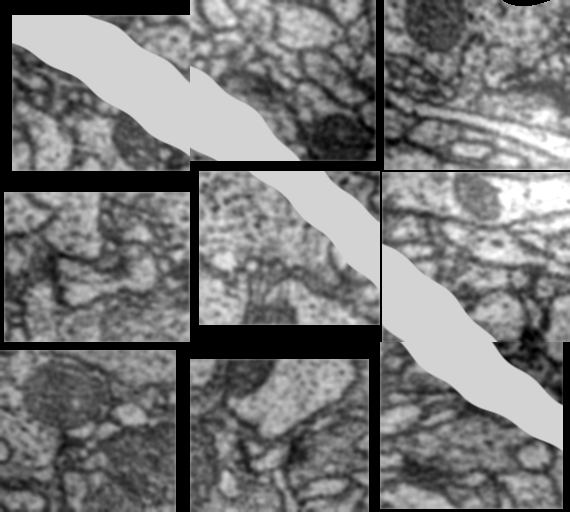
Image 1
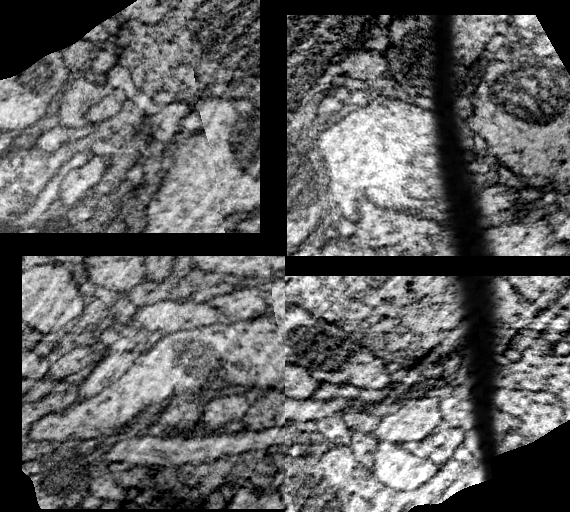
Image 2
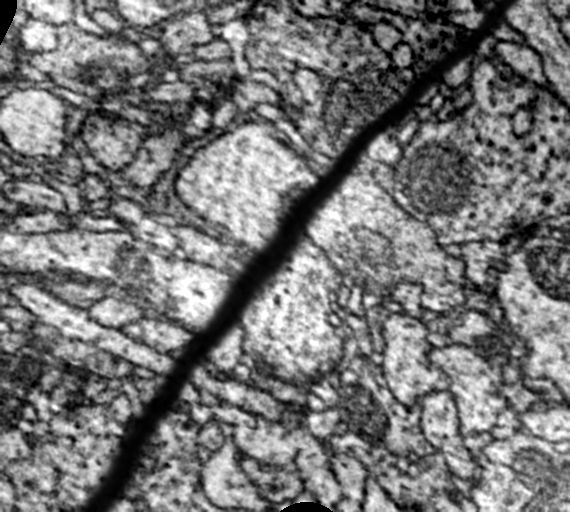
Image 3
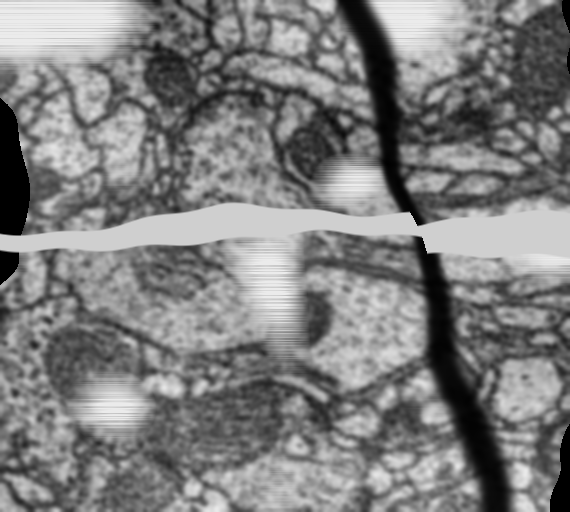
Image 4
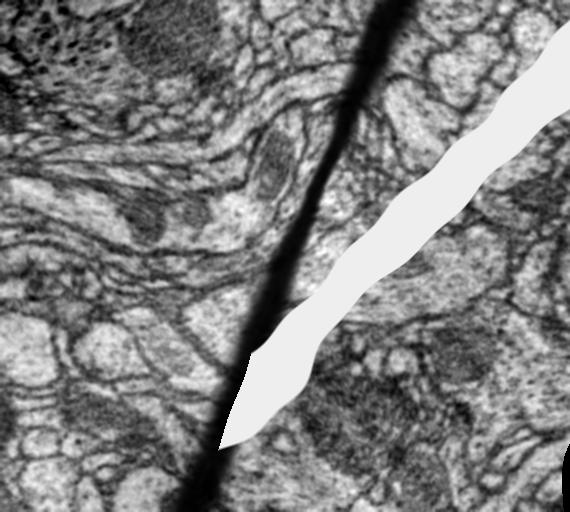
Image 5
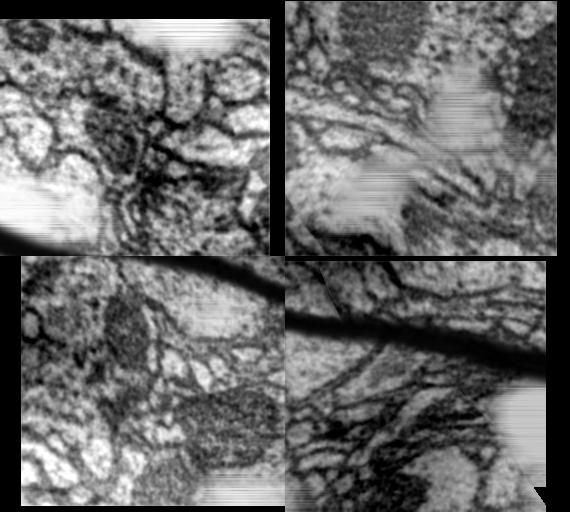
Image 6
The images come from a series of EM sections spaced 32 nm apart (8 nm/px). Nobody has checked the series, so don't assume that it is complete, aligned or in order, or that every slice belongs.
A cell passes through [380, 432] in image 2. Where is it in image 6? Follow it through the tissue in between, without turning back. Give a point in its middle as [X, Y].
[234, 78]

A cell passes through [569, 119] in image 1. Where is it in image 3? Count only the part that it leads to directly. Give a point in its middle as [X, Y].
[21, 320]

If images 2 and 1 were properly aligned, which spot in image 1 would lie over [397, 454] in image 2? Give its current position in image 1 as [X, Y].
[336, 7]

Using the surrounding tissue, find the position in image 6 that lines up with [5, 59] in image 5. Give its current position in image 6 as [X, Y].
[532, 16]

